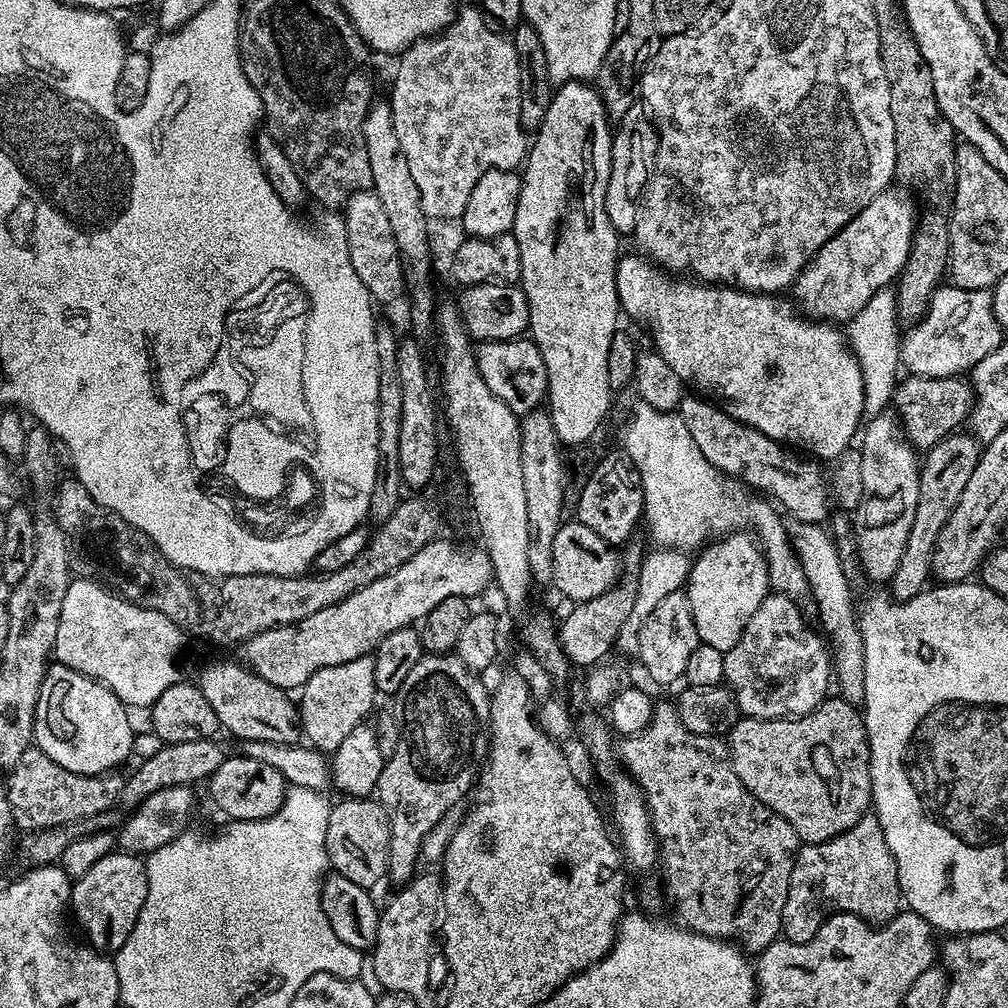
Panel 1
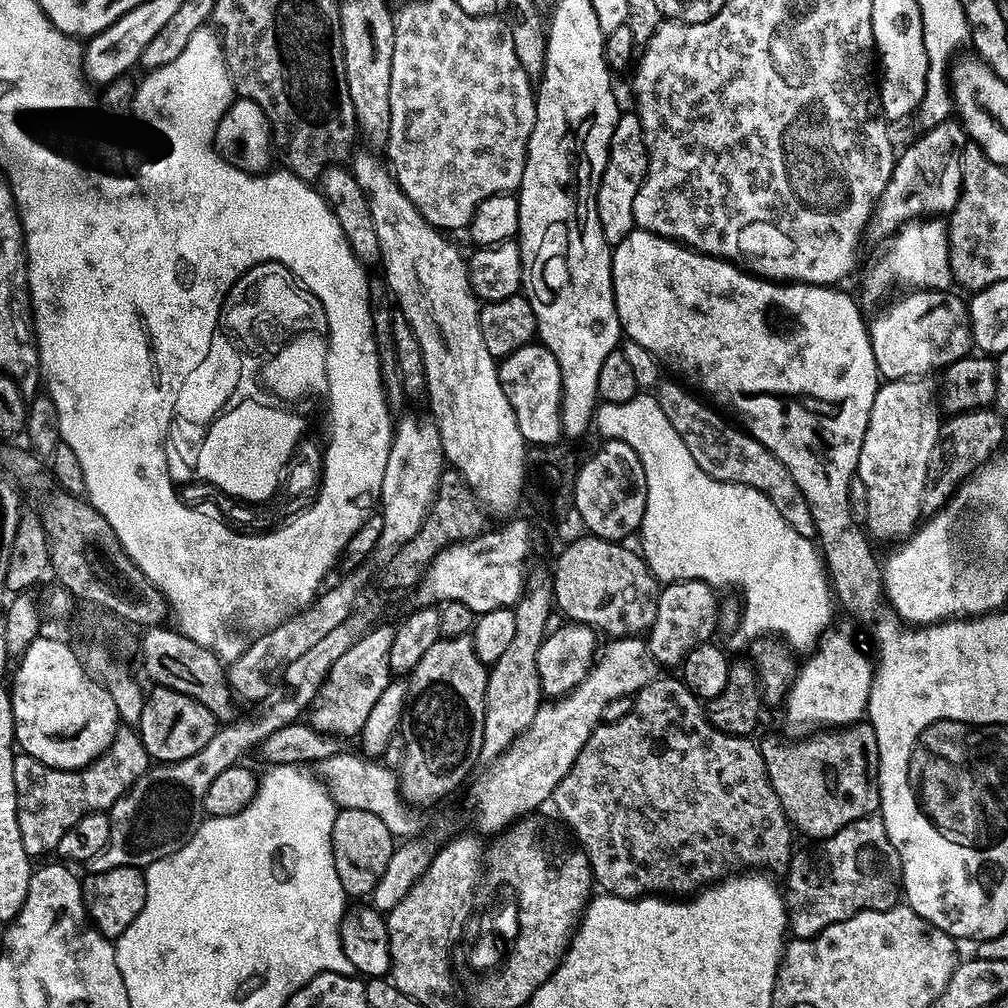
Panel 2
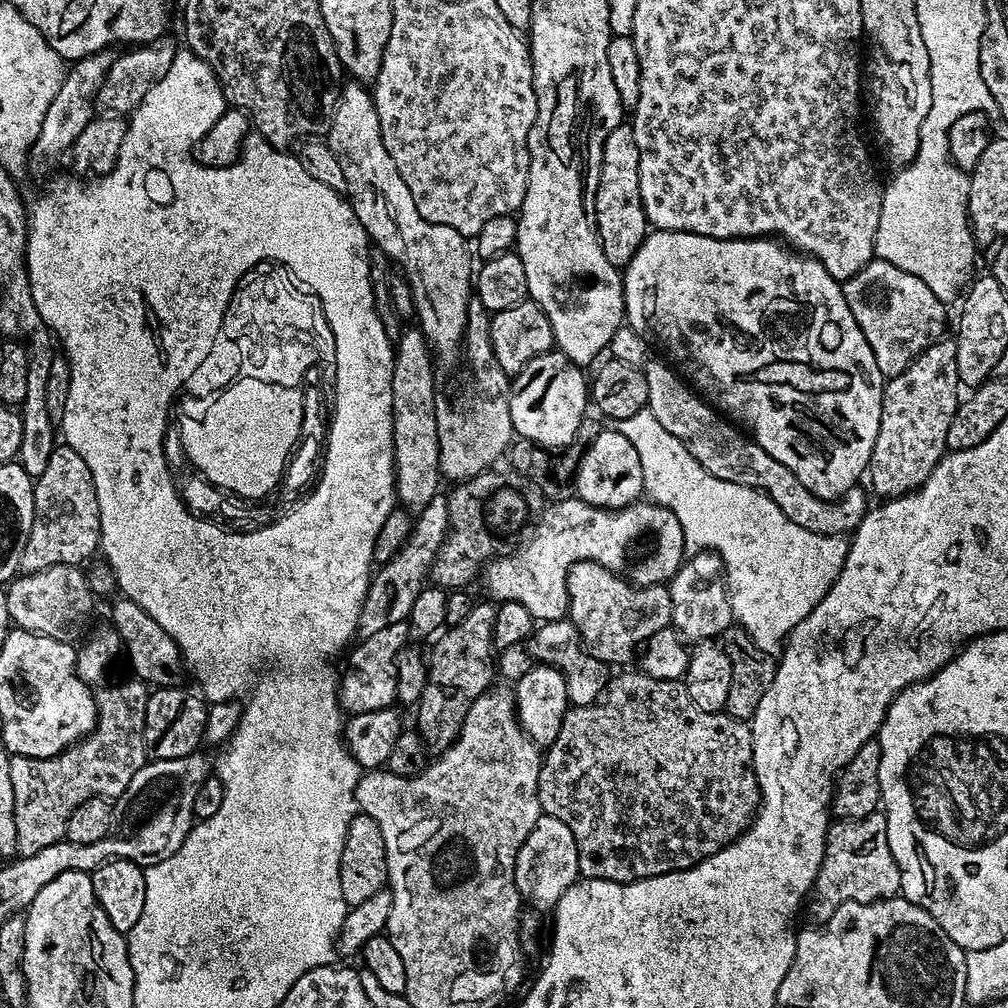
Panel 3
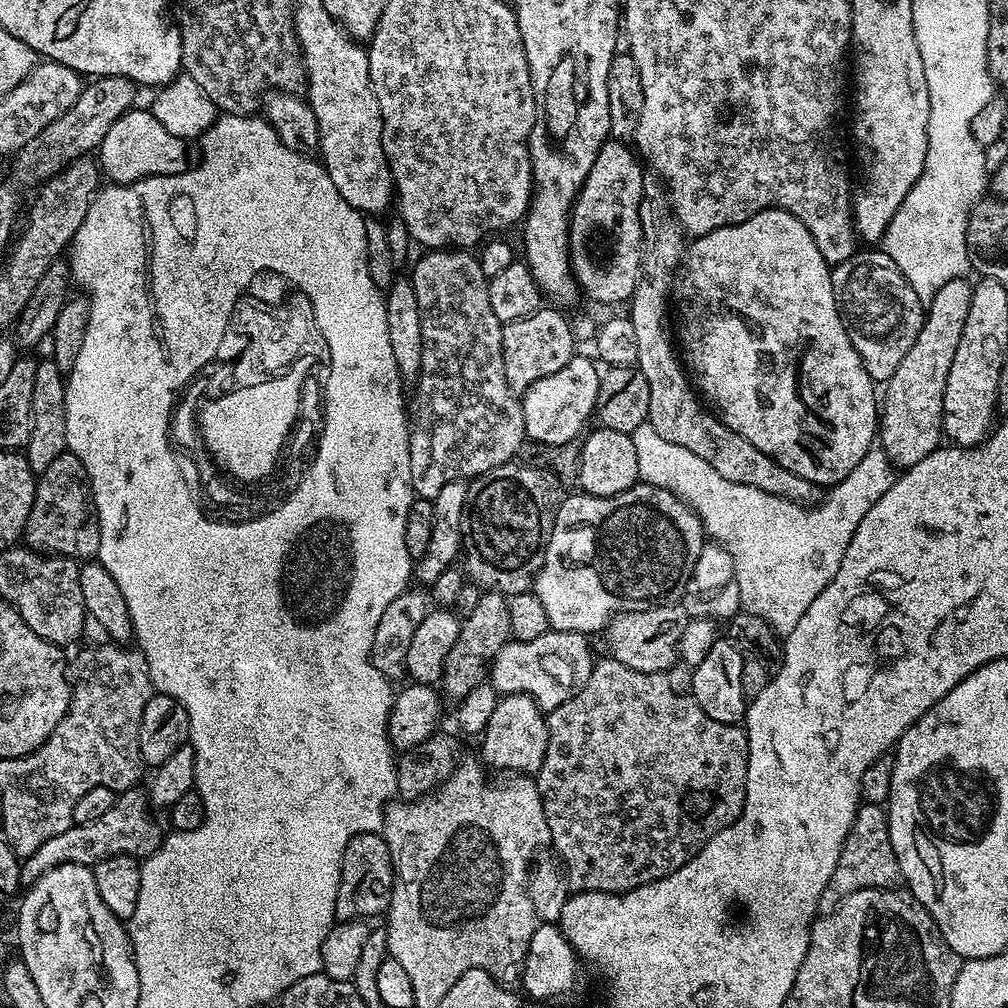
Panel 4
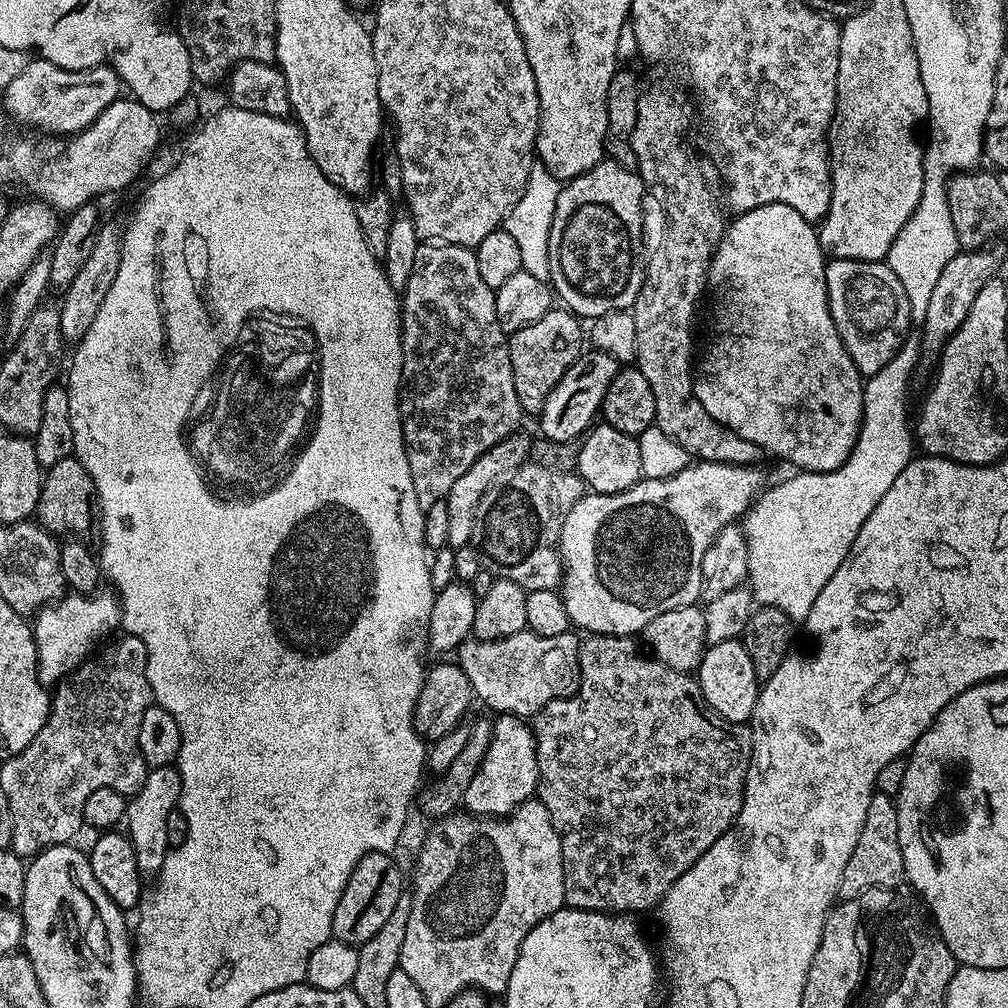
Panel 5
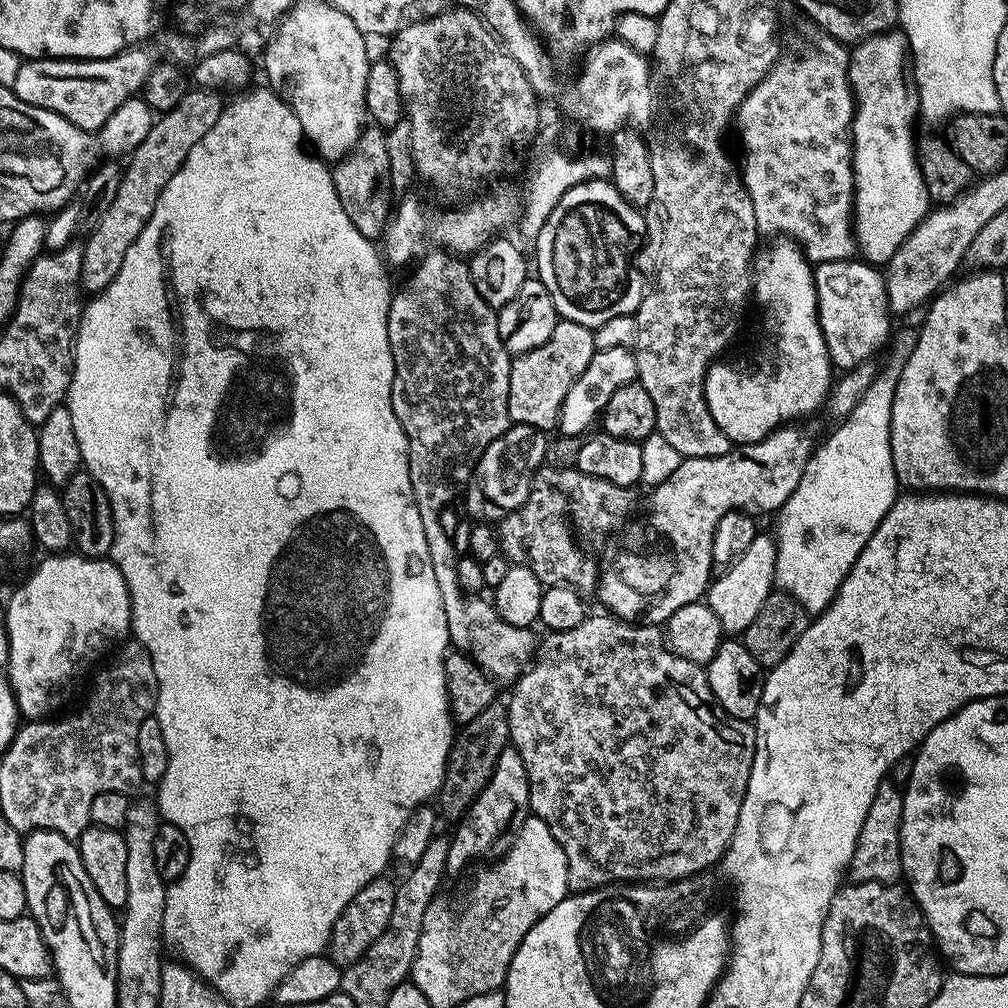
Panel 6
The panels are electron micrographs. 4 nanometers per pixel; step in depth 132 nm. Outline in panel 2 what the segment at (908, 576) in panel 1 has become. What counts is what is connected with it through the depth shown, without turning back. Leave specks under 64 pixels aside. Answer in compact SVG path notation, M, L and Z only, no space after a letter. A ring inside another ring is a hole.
M987 407L949 415L941 423L940 437L938 442L934 442L934 451L930 454L930 462L926 466L926 490L922 490L922 513L925 517L944 508L961 484L981 464L992 459L1004 440L1004 420L1001 413Z

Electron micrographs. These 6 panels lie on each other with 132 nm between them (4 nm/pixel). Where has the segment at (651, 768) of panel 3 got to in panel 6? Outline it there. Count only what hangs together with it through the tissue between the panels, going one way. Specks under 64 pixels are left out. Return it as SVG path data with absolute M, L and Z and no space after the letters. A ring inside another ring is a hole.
M611 614L603 615L604 616L585 615L584 620L578 622L578 626L574 626L574 630L548 632L547 635L545 635L545 640L543 637L543 639L539 641L534 653L534 659L511 685L510 691L512 691L512 693L509 694L508 700L506 699L506 707L508 709L508 739L511 747L518 750L518 754L522 758L522 766L526 766L526 778L530 786L530 802L528 806L531 815L542 818L542 822L546 822L546 826L550 826L550 834L554 834L554 838L558 838L558 846L562 846L562 850L566 854L568 891L572 894L578 892L593 892L596 888L605 888L608 884L624 886L629 882L671 882L674 880L686 880L697 877L699 874L704 874L704 871L706 871L711 864L719 865L724 852L728 848L730 838L734 838L734 826L738 826L738 814L742 810L742 798L746 794L746 786L750 782L750 766L754 762L754 750L756 749L755 727L747 720L734 718L716 701L714 694L710 690L707 671L705 671L701 665L690 662L686 658L678 655L677 652L672 651L672 649L668 647L665 633L661 631L657 625L643 622L625 622L616 619L616 617Z

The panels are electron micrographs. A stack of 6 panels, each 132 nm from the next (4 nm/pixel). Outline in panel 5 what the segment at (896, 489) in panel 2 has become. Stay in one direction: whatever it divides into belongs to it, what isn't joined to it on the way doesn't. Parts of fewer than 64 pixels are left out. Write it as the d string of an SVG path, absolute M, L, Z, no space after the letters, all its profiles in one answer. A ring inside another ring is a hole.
M960 250L954 258L950 258L950 262L946 262L938 283L934 285L930 307L926 310L926 318L922 325L922 348L925 353L936 354L943 349L948 338L960 329L962 322L966 322L966 314L970 314L970 306L974 306L978 290L982 290L982 286L986 286L997 275L996 256L988 251L992 250Z

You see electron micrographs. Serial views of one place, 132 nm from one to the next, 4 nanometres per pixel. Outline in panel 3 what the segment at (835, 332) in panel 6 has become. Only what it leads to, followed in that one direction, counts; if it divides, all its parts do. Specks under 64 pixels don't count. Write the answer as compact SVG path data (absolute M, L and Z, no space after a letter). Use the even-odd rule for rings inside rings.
M873 258L858 274L843 281L842 287L846 306L850 306L854 322L866 334L870 350L874 350L874 362L878 362L878 370L885 378L905 372L916 357L945 335L946 304L937 289L926 286L922 278L914 278L906 270L898 270L890 262Z

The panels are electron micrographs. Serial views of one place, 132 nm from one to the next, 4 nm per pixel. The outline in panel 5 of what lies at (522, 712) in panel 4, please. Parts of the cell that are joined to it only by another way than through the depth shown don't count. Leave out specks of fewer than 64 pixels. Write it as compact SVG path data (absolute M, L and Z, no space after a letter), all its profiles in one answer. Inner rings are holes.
M497 715L492 720L492 737L486 758L482 758L478 774L474 774L470 786L466 786L463 807L473 816L507 816L522 802L533 799L537 778L536 738L531 727L521 717Z

